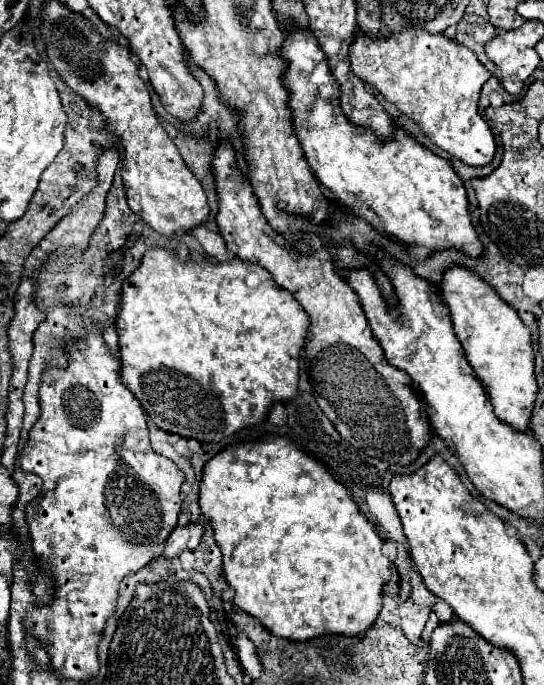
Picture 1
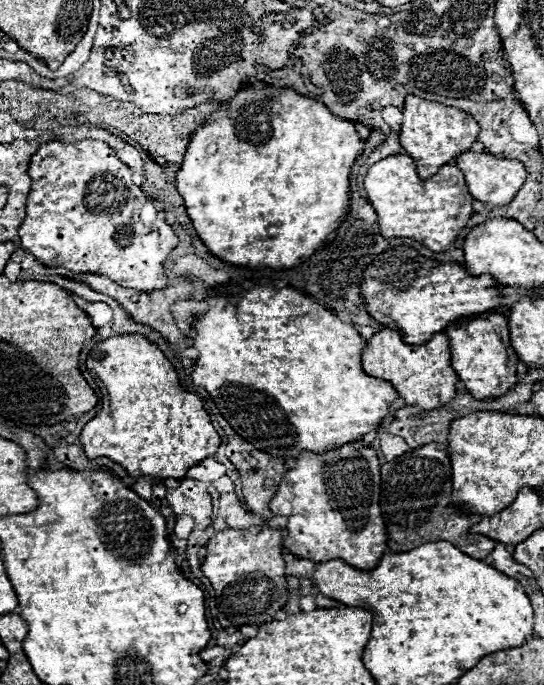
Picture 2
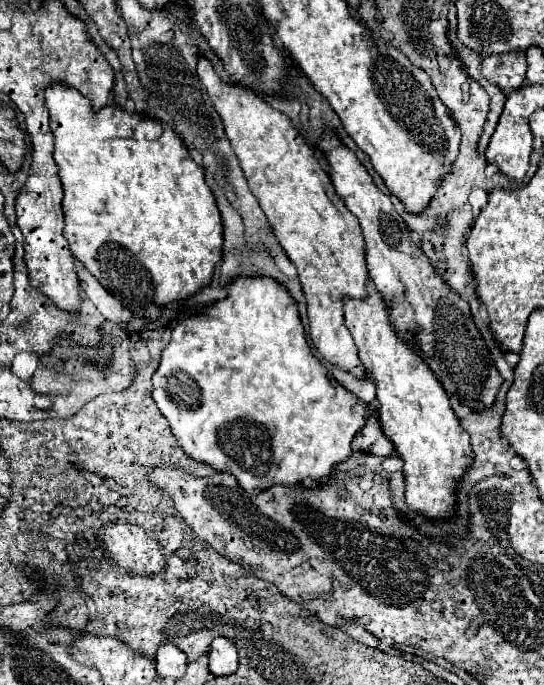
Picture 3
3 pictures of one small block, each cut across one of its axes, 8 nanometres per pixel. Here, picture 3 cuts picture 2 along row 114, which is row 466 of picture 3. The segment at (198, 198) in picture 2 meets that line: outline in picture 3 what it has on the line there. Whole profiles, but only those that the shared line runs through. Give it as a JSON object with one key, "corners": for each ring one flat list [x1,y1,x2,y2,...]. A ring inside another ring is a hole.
{"corners":[[246,276,234,278,234,282,228,286,228,298,226,300,212,304,208,310,204,310,204,314,190,316,190,318,182,320,180,324,176,324,176,328,172,330,172,340,164,348,160,366,152,376,152,382,154,382,152,398,158,406,158,410,164,414,164,418,168,418,168,424,170,424,180,448,190,458,194,458,198,462,206,462,220,472,230,472,248,494,262,492,270,486,298,484,298,482,304,482,308,478,320,482,322,478,332,474,336,464,340,464,340,462,348,460,348,456,352,456,350,442,356,436,356,432,366,424,364,404,354,402,356,396,350,390,342,388,328,374,328,370,318,362,318,358,312,356,312,350,306,342,306,336,300,332,302,324,300,324,300,316,298,316,298,306,290,306,290,304,292,304,292,298,286,292,286,288,272,278,246,278]]}

